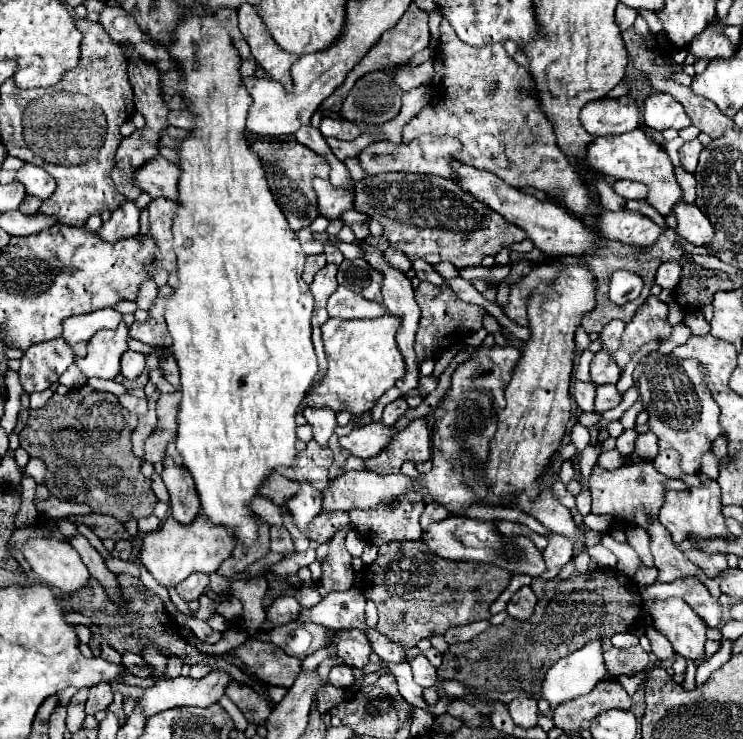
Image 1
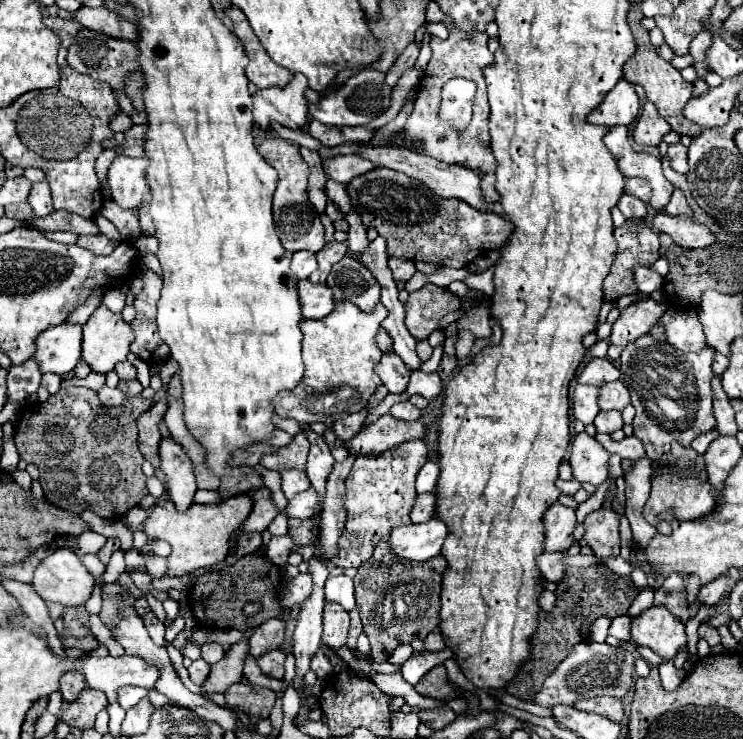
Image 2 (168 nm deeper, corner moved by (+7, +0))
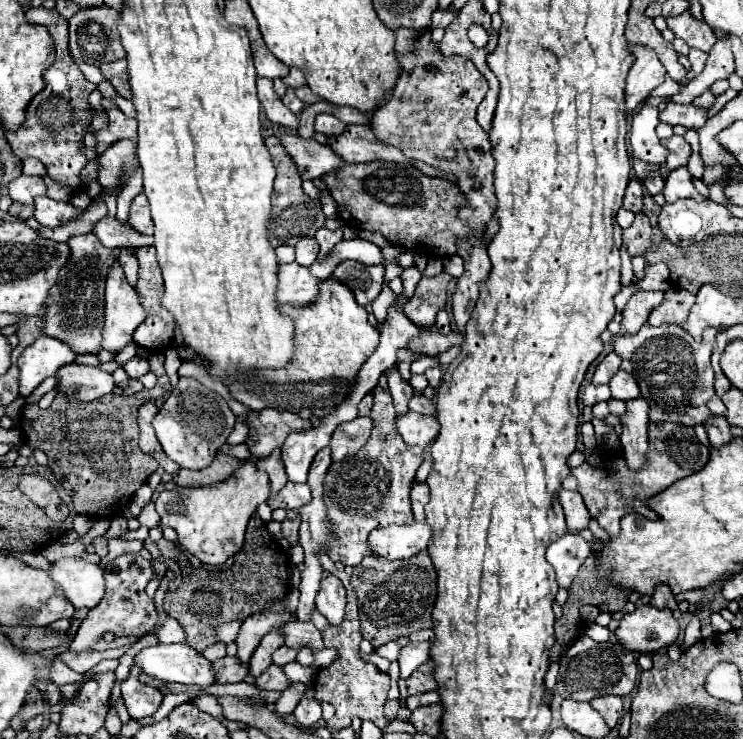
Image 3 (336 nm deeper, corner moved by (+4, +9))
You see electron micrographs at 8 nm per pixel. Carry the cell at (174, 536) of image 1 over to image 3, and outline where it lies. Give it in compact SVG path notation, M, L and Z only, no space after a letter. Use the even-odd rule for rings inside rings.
M244 462L242 470L238 470L234 478L228 478L226 482L214 484L210 488L178 488L170 492L162 490L156 496L154 506L160 514L160 524L176 530L178 546L188 556L196 556L204 564L218 566L242 548L246 524L256 512L258 504L266 502L268 496L268 474L260 472L252 462Z

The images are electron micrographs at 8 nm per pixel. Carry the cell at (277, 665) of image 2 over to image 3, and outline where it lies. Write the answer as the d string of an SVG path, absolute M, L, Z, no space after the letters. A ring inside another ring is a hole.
M280 646L274 654L272 654L272 664L276 664L276 666L284 666L284 664L288 664L288 662L294 662L296 660L296 650L292 650L292 648L288 648L288 646Z

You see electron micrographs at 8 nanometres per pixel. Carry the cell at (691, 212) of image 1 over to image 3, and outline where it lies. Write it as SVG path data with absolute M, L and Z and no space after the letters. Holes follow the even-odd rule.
M678 168L672 170L666 178L666 186L664 186L664 198L668 204L680 200L680 198L694 198L694 200L704 200L698 190L692 184L692 176L686 168Z

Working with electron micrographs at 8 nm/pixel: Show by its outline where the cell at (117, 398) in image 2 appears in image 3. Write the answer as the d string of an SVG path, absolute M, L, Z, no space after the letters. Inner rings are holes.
M70 364L70 366L62 366L62 370L56 372L60 376L60 384L58 390L68 392L70 396L70 388L74 392L76 400L82 402L90 402L94 398L112 394L114 390L114 378L108 372L102 372L96 366L78 366L78 364Z

